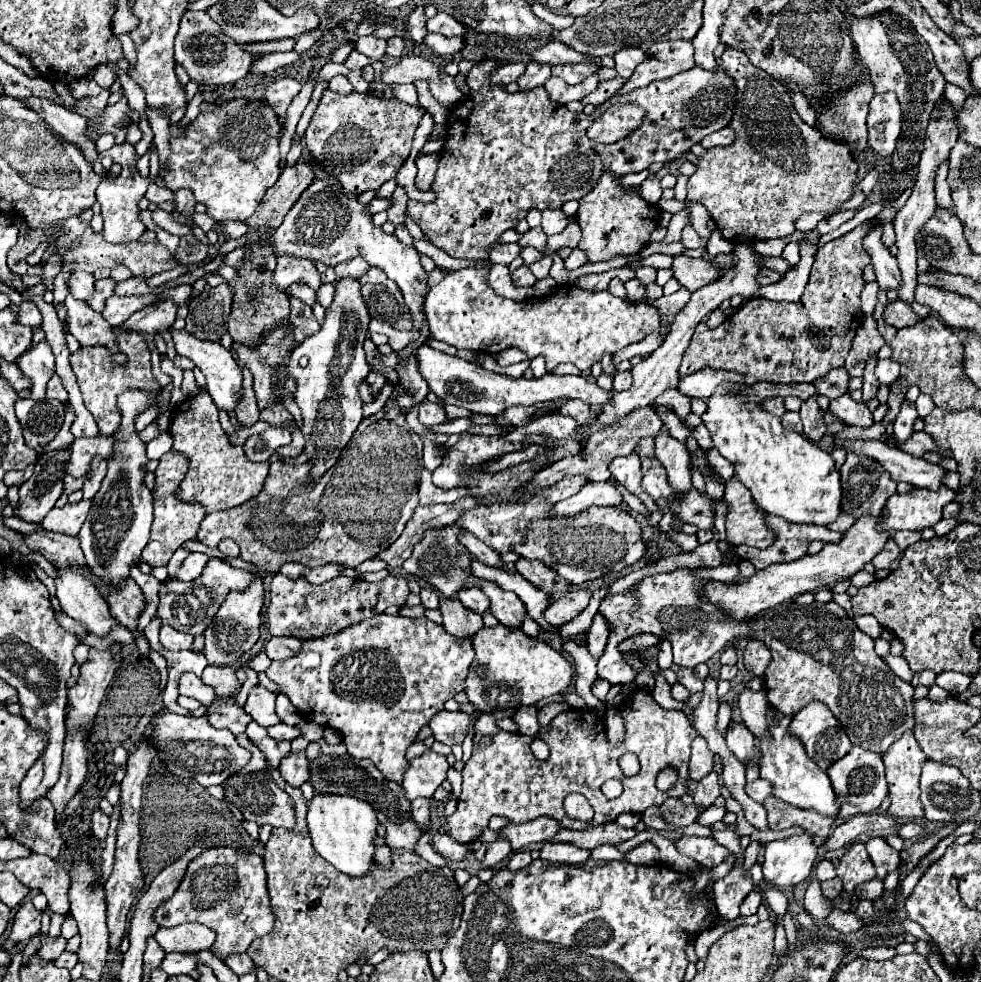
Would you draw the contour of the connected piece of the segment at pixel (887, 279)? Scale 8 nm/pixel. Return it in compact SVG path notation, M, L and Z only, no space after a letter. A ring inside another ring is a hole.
M881 222L879 224L871 224L871 232L867 232L867 236L863 238L863 248L867 248L867 254L869 254L871 264L875 268L877 284L881 288L885 288L885 290L889 290L889 288L895 290L901 284L897 258L891 256L889 248L881 240L881 234L883 234Z

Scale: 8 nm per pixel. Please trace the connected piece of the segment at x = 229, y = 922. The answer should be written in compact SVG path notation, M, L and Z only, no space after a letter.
M235 848L203 850L203 854L187 864L179 888L171 898L159 904L153 916L159 926L177 926L187 920L205 924L217 934L211 952L221 960L243 954L255 938L271 932L275 922L261 856L239 852Z

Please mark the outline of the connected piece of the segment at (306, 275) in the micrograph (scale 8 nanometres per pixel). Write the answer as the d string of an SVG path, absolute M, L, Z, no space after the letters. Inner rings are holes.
M281 256L277 260L275 272L273 272L273 284L275 284L275 288L287 290L291 284L295 284L301 278L313 290L321 288L319 272L317 272L317 268L315 268L315 264L311 260L301 260L301 258L293 258L293 256Z

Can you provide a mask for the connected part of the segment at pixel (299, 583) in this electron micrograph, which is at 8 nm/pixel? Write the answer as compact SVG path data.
M275 574L271 580L269 608L267 608L267 626L271 636L297 636L303 640L321 638L335 632L341 632L353 624L373 618L375 614L385 612L389 606L405 606L409 598L409 586L405 578L387 576L379 582L365 582L357 578L337 576L325 584L313 586L305 580L289 580L283 574Z

